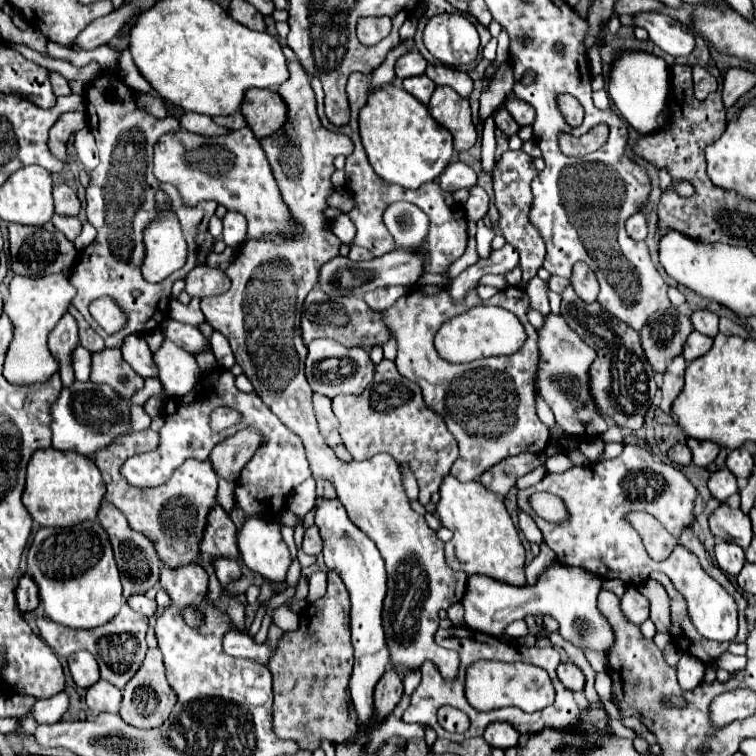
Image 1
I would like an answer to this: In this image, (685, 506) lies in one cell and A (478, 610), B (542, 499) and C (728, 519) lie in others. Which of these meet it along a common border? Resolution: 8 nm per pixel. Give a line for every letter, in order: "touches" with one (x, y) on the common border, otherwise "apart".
A: touches (581, 568)
B: touches (553, 495)
C: apart

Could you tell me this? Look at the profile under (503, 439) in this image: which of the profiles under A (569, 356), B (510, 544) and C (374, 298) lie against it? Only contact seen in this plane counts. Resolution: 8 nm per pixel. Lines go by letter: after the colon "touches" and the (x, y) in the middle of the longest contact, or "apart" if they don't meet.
A: touches (537, 363)
B: touches (461, 480)
C: touches (395, 302)

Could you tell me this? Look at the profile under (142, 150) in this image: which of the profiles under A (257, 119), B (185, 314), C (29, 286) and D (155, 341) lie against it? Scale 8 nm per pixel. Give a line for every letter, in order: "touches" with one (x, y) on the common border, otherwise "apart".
A: apart
B: touches (168, 307)
C: touches (73, 287)
D: touches (150, 331)

